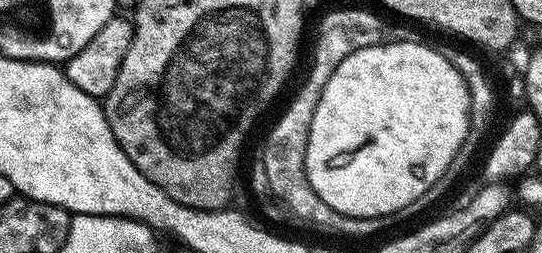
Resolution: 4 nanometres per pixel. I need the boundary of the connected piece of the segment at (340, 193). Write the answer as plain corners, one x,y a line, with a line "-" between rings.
396,39
393,44
391,43
369,46
365,50
357,50
353,54
349,54
349,58
345,58
345,62
341,62
337,66
337,70
333,70
333,74
325,82
325,90
319,96
315,113
311,119
311,129
307,135
307,153
303,165
307,168
309,182
315,193
321,198
321,202
325,202
325,206
337,210
342,216
394,217
401,210
401,206
409,206
409,202
413,202
413,198
421,198
421,194
425,194
425,190
432,188
444,175
470,130
469,90
453,63
441,56
438,47
430,48
427,42
419,44

